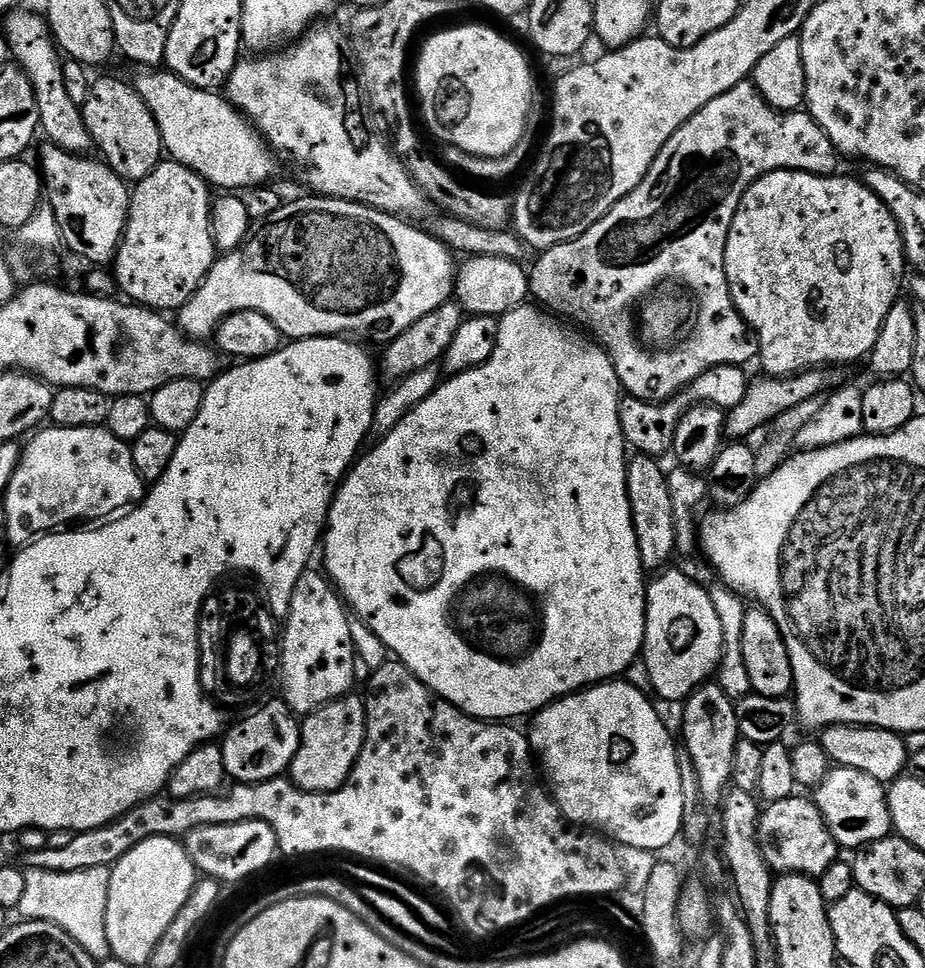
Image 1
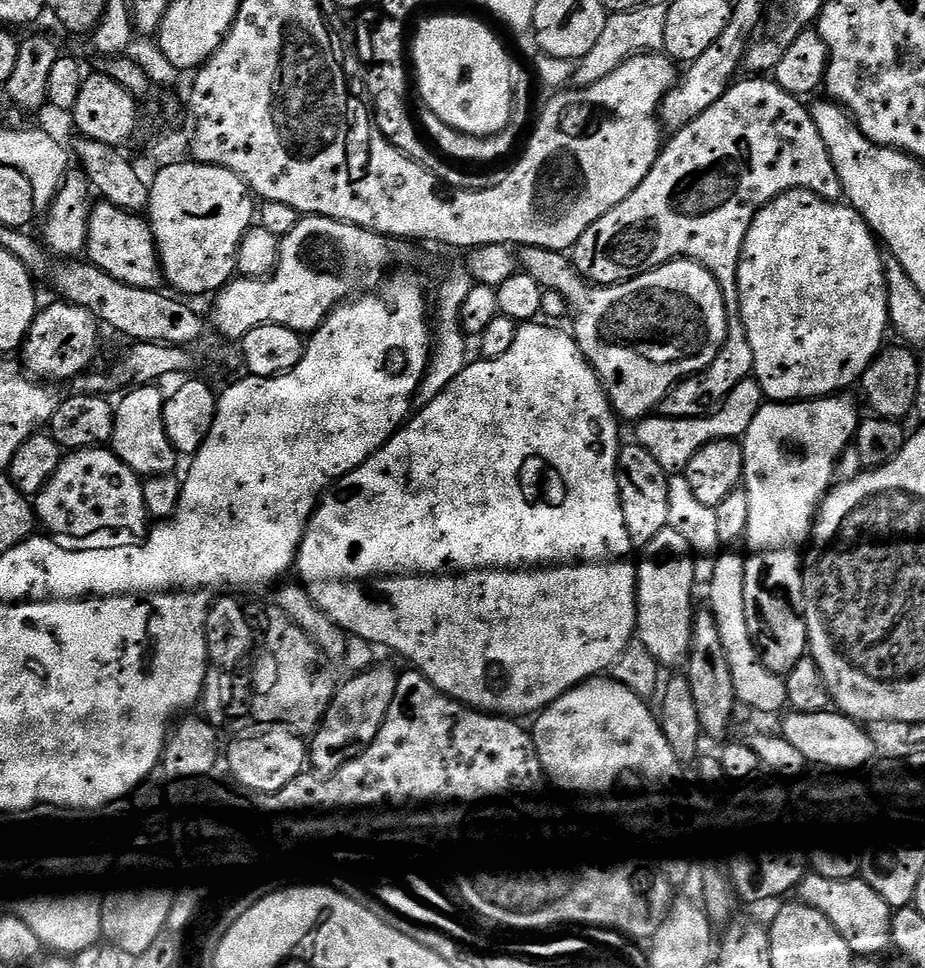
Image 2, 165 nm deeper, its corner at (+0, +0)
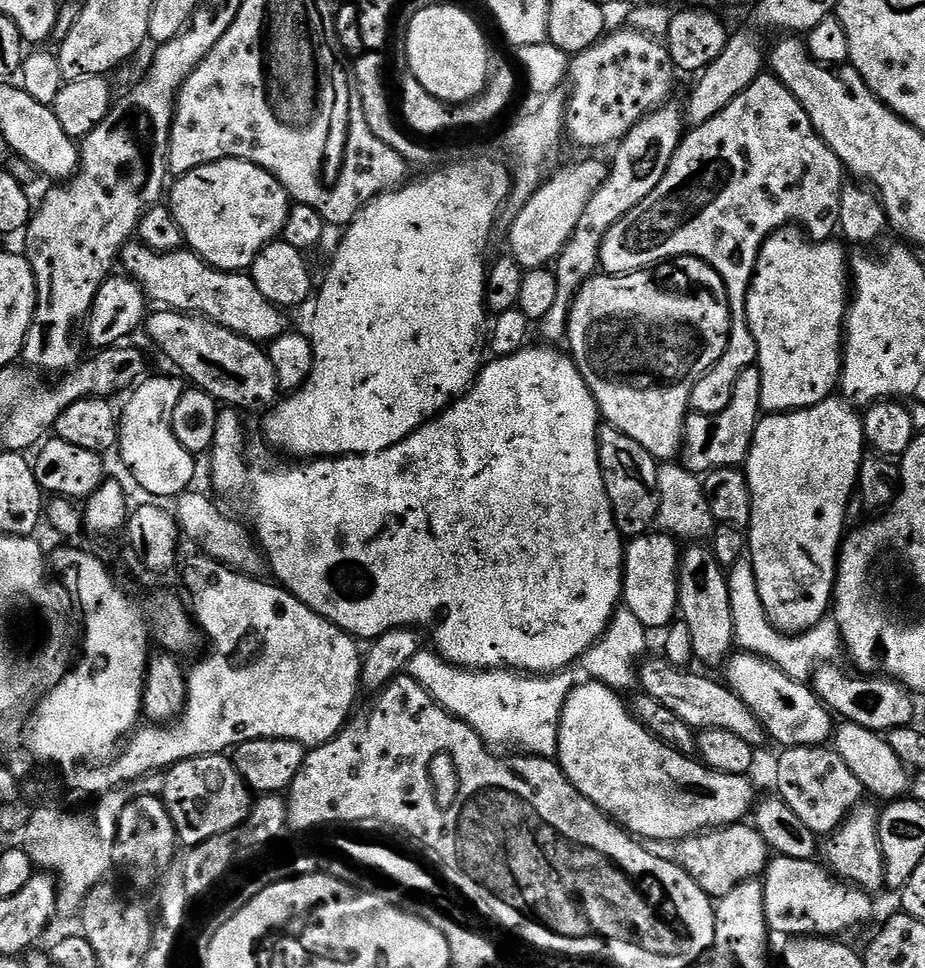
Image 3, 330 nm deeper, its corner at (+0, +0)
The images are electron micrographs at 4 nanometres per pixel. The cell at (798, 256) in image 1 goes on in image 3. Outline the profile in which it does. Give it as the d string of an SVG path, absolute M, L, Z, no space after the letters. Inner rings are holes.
M789 226L775 232L758 254L756 272L746 298L746 318L758 346L756 364L762 378L760 407L765 413L812 408L837 391L842 367L844 317L850 303L850 256L844 253L843 243L836 243L810 242L803 231Z

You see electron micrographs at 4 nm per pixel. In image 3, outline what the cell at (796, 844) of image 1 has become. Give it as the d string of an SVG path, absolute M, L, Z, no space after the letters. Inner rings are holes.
M741 822L729 824L725 827L707 832L701 832L694 836L688 836L679 841L680 867L702 886L707 896L719 898L730 894L734 886L738 886L746 880L755 880L763 877L765 868L770 859L770 846L762 838L762 834L751 823Z

